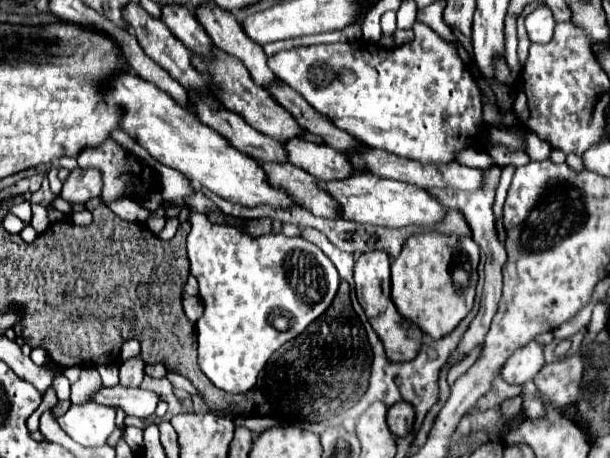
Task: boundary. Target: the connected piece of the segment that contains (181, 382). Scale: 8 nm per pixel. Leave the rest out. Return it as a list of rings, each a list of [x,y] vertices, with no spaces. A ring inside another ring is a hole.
[[[168,373],[166,375],[170,381],[172,381],[172,385],[174,387],[178,387],[178,389],[184,389],[188,395],[200,395],[200,391],[186,379],[186,377],[182,377],[182,375],[178,375],[178,373]]]

